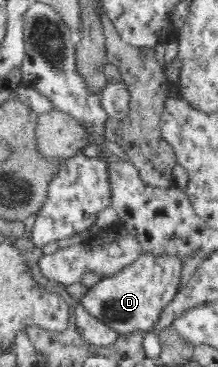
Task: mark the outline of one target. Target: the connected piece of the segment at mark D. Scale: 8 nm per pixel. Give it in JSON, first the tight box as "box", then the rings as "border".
{"box":[79,252,183,335],"border":[[[147,252],[143,253],[136,262],[126,266],[120,272],[110,277],[101,278],[97,284],[90,287],[88,292],[82,296],[79,304],[83,306],[83,309],[88,314],[98,318],[100,322],[103,322],[108,328],[115,330],[119,335],[138,329],[144,333],[150,332],[153,322],[159,318],[162,309],[165,309],[172,302],[172,299],[180,290],[182,266],[183,263],[177,258],[172,258],[171,256],[156,257]]]}

